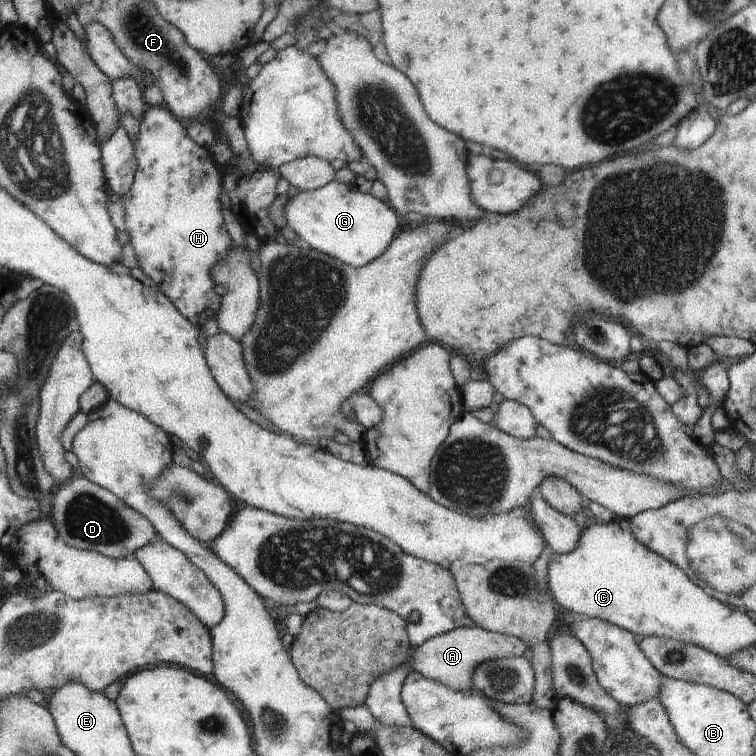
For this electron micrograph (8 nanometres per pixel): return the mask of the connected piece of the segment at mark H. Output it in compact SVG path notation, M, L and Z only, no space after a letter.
M147 105L140 120L138 141L136 141L134 145L134 155L137 164L136 172L134 173L133 183L129 191L126 195L121 197L121 203L124 209L125 231L128 232L130 244L132 244L132 248L134 248L136 252L137 267L145 274L147 282L154 284L154 286L158 286L160 292L174 304L178 312L180 312L182 316L185 316L192 326L201 330L202 326L206 324L206 321L216 318L222 298L222 296L214 291L214 286L216 286L217 282L213 279L213 269L219 263L222 263L233 249L233 239L225 227L224 217L222 216L223 212L221 211L220 197L222 196L223 187L221 185L222 169L214 162L207 149L198 145L198 143L188 137L185 123L174 116L164 105Z

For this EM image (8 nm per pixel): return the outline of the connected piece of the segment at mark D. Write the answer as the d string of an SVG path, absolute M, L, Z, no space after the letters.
M79 473L62 484L55 495L51 495L50 503L49 517L55 524L57 535L68 546L77 549L96 551L113 559L123 559L158 538L157 530L147 518L109 490Z

